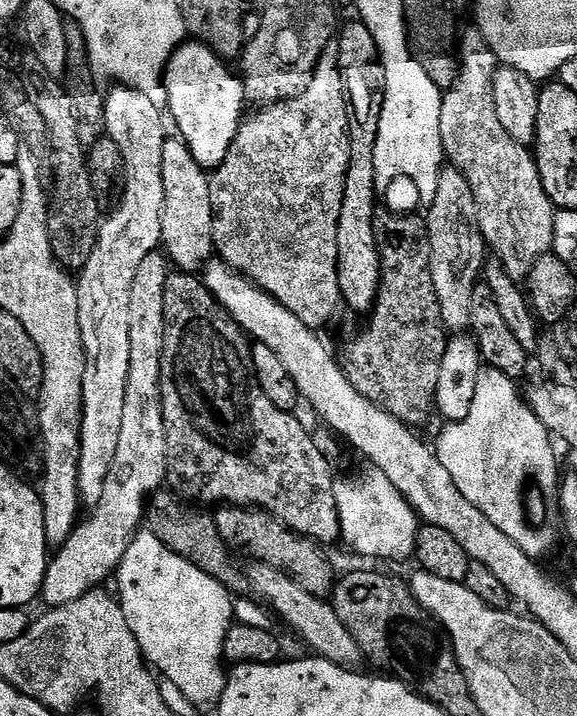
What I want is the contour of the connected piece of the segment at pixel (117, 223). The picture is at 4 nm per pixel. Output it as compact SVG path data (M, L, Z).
M123 86L113 89L104 96L104 131L107 139L122 150L124 196L101 223L94 250L86 266L79 269L75 281L78 326L82 330L84 347L78 490L81 501L88 506L94 506L102 498L102 486L106 486L106 474L110 474L110 462L114 462L118 450L122 406L126 406L126 378L130 374L130 286L134 274L138 274L138 266L161 247L164 205L162 150L166 139L165 117L153 100L141 92Z

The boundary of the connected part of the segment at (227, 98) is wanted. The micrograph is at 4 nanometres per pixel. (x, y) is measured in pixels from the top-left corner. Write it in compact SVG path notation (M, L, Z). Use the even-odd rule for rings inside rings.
M185 42L172 55L168 69L164 71L167 115L170 120L172 115L180 131L177 132L179 139L205 170L215 170L224 161L245 115L243 79L228 68L231 67L205 44Z

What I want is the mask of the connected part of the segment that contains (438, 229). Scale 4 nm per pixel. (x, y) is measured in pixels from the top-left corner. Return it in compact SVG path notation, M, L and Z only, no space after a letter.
M443 167L434 200L425 212L428 269L439 302L439 314L449 333L462 334L471 327L473 294L486 263L488 247L477 225L474 196L460 171Z

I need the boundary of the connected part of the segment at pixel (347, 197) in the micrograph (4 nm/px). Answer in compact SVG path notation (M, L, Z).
M355 22L355 24L348 24L339 29L338 43L340 46L340 69L344 72L344 91L348 101L348 141L350 142L350 162L346 170L346 186L344 187L344 197L342 198L342 214L338 222L338 258L336 265L338 266L338 286L340 287L340 299L345 305L349 304L356 312L364 312L363 314L371 313L375 303L376 296L380 293L380 255L378 254L378 246L376 245L376 235L374 234L374 222L372 219L376 217L378 205L376 205L376 194L378 194L378 187L375 180L374 170L374 148L376 139L378 139L378 124L380 116L380 108L383 105L384 94L384 74L383 66L380 65L380 51L378 50L378 42L374 42L374 34L370 34L370 30L365 24Z

